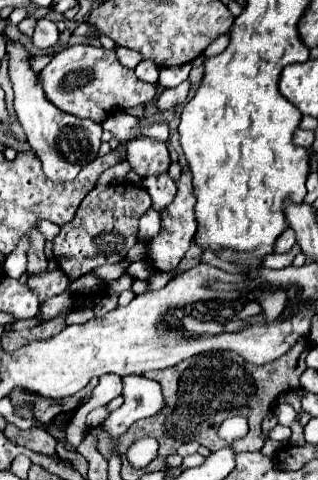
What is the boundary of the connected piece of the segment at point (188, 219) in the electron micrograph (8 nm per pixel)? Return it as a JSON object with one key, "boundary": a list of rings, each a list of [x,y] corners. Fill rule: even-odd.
{"boundary":[[[183,167],[183,175],[177,181],[177,195],[175,201],[163,209],[161,213],[161,221],[163,221],[163,231],[149,241],[149,261],[153,263],[153,267],[157,271],[173,271],[179,261],[185,257],[185,251],[189,249],[189,243],[195,235],[197,229],[197,221],[195,221],[195,213],[193,213],[193,205],[195,205],[195,197],[193,197],[193,185],[191,185],[191,173],[187,167]]]}

